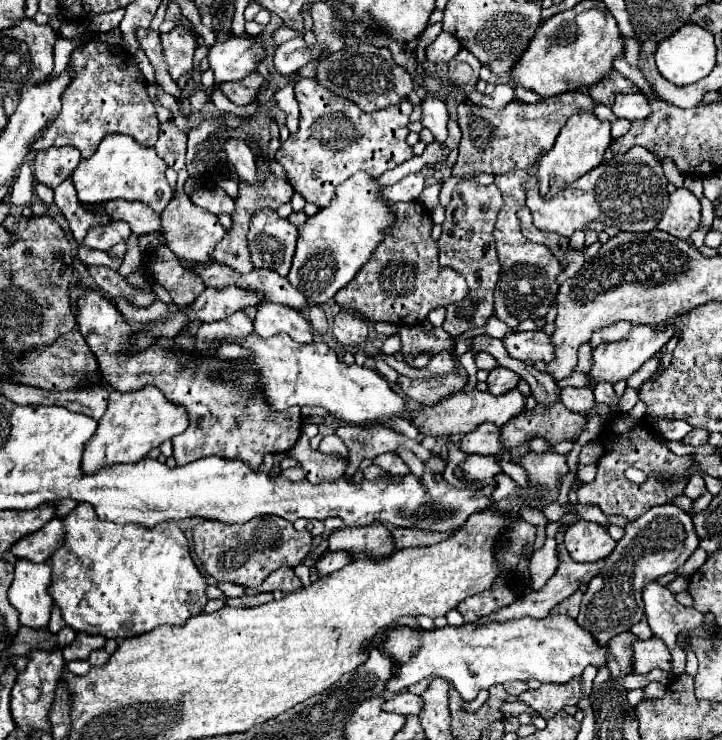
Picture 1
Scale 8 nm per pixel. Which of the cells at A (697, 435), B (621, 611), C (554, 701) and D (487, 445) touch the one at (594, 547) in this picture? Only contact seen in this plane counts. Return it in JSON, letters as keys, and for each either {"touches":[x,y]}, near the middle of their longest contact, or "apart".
{"A":"apart","B":{"touches":[612,550]},"C":"apart","D":"apart"}

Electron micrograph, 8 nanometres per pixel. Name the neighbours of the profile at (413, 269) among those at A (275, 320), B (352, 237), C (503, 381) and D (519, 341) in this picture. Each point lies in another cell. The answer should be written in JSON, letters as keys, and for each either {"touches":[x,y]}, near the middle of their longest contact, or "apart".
{"A":"apart","B":{"touches":[372,253]},"C":"apart","D":"apart"}

